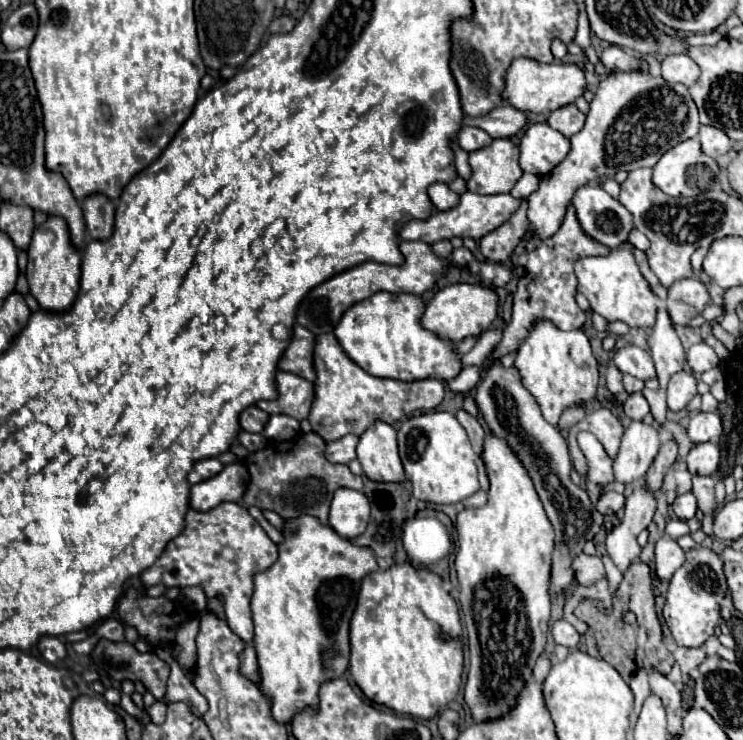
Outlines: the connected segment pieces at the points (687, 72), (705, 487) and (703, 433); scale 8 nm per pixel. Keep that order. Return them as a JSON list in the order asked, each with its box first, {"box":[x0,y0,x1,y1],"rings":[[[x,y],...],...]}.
[{"box":[661,54,699,86],"rings":[[[669,54],[661,62],[661,74],[667,82],[691,86],[699,78],[699,66],[687,54]]]},{"box":[693,476,715,514],"rings":[[[693,476],[693,494],[703,514],[711,514],[715,510],[713,488],[715,488],[715,480],[711,476]]]},{"box":[687,412,723,444],"rings":[[[695,412],[691,414],[687,434],[695,444],[719,440],[723,434],[722,420],[717,412]]]}]

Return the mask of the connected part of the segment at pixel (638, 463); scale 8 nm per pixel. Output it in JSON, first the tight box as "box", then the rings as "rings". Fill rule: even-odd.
{"box":[613,422,661,484],"rings":[[[631,422],[621,438],[621,450],[613,462],[615,480],[631,484],[641,480],[649,470],[657,450],[661,448],[659,432],[655,426],[645,422]]]}

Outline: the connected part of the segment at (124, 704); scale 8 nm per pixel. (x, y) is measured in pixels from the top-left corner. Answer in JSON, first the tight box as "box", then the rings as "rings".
{"box":[121,694,143,722],"rings":[[[123,694],[123,696],[121,696],[121,708],[123,708],[125,712],[129,712],[131,716],[135,716],[135,718],[141,722],[141,718],[143,718],[143,710],[141,710],[141,708],[137,708],[133,700],[129,698],[127,694]]]}

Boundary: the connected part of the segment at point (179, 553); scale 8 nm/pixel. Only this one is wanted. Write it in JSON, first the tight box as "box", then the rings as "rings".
{"box":[139,502,277,682],"rings":[[[221,502],[217,508],[211,508],[209,512],[197,512],[197,510],[189,508],[187,526],[183,528],[183,532],[165,546],[163,554],[153,562],[153,566],[149,566],[147,570],[141,572],[139,580],[141,580],[143,588],[151,588],[151,586],[159,586],[159,584],[165,586],[165,588],[185,588],[185,586],[199,584],[199,586],[203,586],[203,590],[209,598],[213,598],[215,594],[223,594],[225,600],[227,600],[227,612],[225,612],[227,624],[235,634],[239,634],[247,642],[247,648],[243,652],[241,672],[249,680],[257,682],[259,680],[259,668],[257,668],[255,650],[253,650],[253,620],[251,620],[251,610],[249,610],[249,598],[253,594],[255,574],[259,574],[261,570],[267,570],[275,560],[277,560],[277,544],[251,518],[247,508],[239,506],[237,502]]]}

